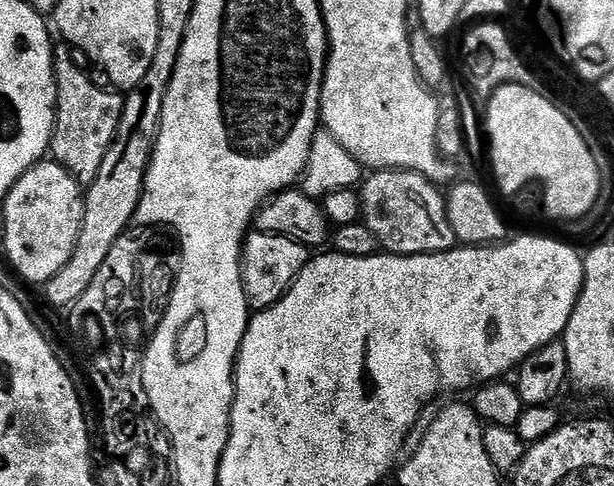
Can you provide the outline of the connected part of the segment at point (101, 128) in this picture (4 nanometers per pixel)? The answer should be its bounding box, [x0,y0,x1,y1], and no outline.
[50,48,125,188]

